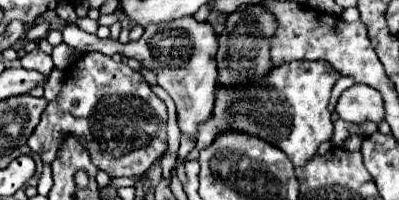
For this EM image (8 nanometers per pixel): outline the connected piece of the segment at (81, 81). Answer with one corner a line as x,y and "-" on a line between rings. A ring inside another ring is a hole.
89,51
79,57
67,71
63,89
57,99
49,101
37,129
29,135
27,145
43,163
53,163
61,139
71,133
87,147
93,165
111,177
139,177
167,149
167,109
151,91
139,73
127,63
115,61
103,53
-
91,117
101,117
101,139
95,135

